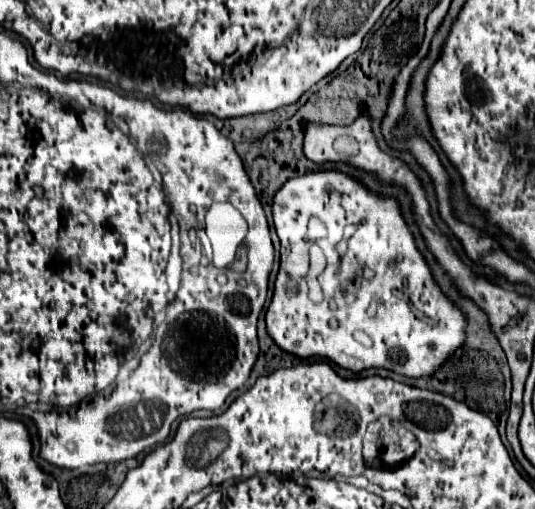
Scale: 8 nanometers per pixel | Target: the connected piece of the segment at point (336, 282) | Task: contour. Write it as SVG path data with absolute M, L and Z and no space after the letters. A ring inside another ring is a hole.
M308 171L300 177L292 177L277 191L272 215L274 227L280 235L280 271L274 283L274 297L264 319L268 335L282 351L302 359L320 355L354 373L364 369L388 369L406 377L432 377L454 355L454 351L464 345L464 329L468 319L460 307L444 295L440 285L436 285L432 269L416 249L414 237L400 213L400 203L396 199L380 197L370 187L364 187L362 181L342 171ZM312 215L326 221L330 231L328 237L306 237ZM317 240L330 261L326 271L318 275L324 291L324 299L318 303L308 297L306 280L310 266L309 250ZM338 247L344 247L344 251L340 253ZM362 333L368 335L370 345L360 339Z

